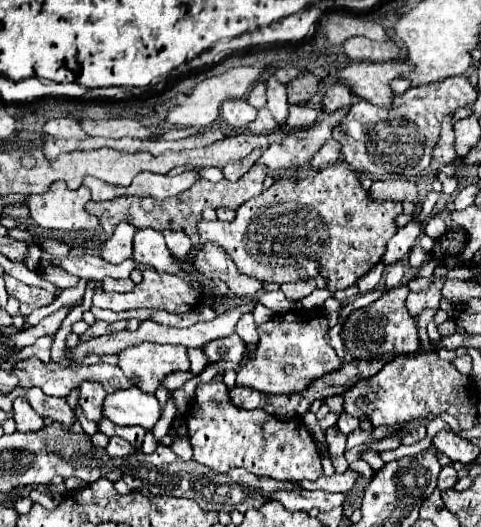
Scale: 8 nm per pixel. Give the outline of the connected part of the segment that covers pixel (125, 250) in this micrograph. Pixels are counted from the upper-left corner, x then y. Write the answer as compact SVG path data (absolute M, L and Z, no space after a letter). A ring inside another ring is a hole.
M120 223L112 237L108 237L102 247L98 249L100 251L100 257L108 263L122 263L124 259L130 259L132 257L132 237L136 233L136 227L132 227L130 223Z

